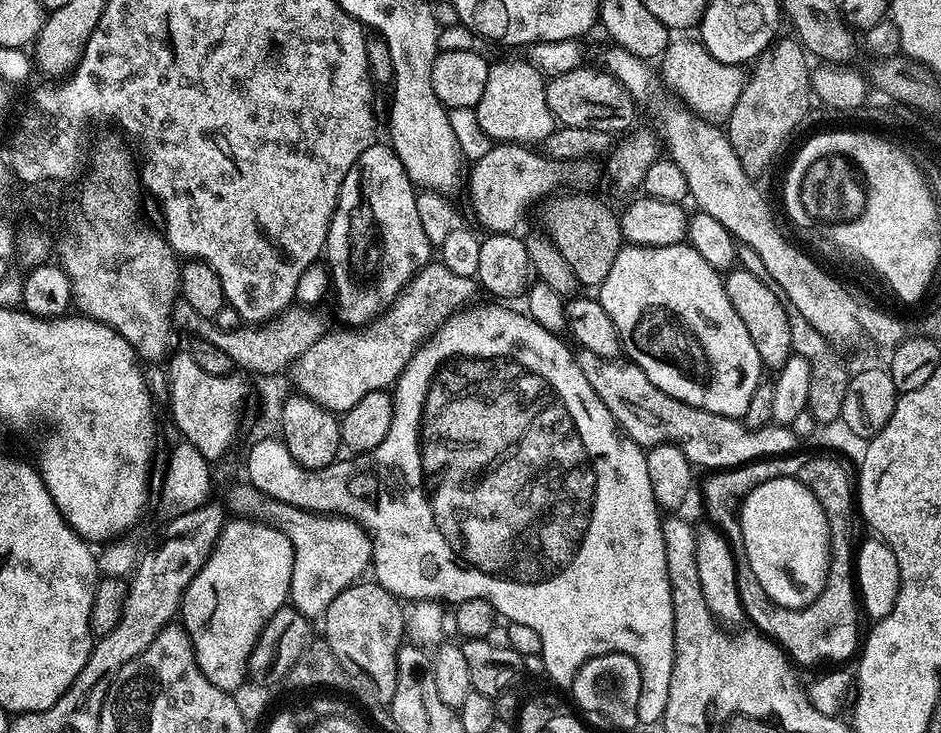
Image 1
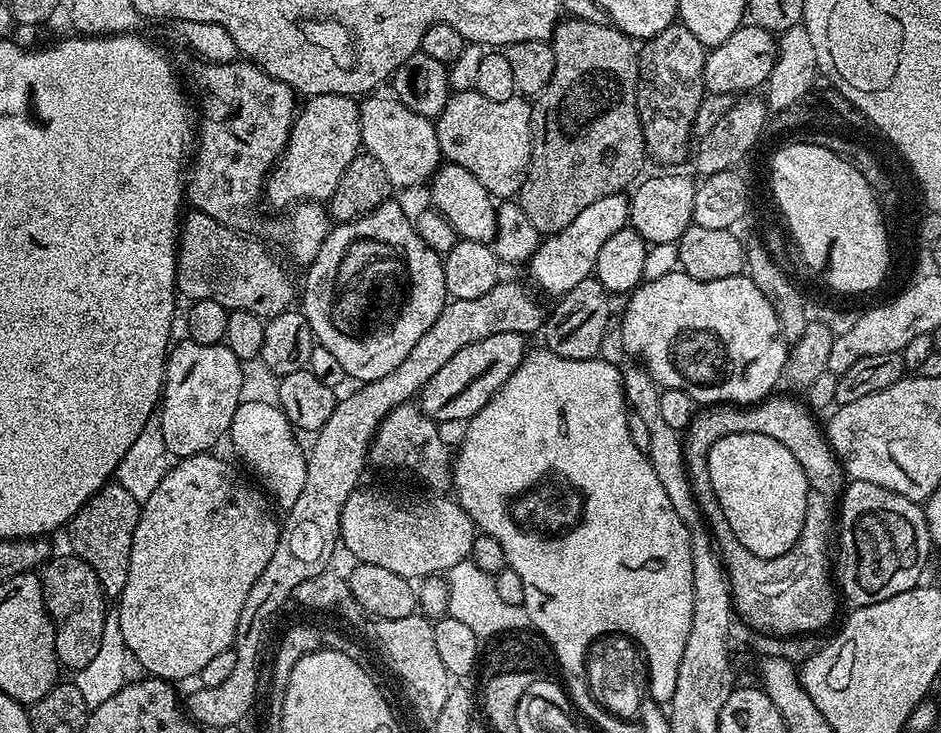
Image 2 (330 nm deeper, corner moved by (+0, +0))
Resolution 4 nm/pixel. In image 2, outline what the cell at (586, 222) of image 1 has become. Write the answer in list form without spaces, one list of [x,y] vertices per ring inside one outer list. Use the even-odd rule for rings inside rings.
[[[590,275],[574,290],[559,297],[556,304],[547,313],[542,329],[543,347],[549,352],[571,360],[594,360],[601,355],[600,347],[604,344],[604,335],[608,332],[608,300],[610,293],[598,282],[595,275]]]

